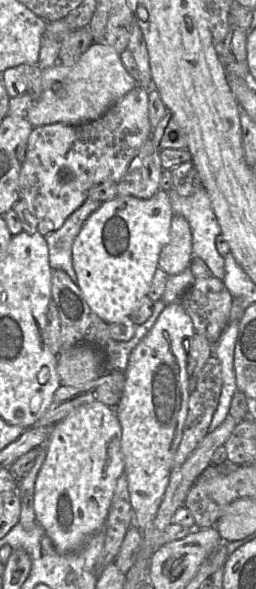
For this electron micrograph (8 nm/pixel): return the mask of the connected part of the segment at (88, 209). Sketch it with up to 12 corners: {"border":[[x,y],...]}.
{"border":[[86,199],[45,237],[50,266],[76,283],[72,248],[88,217],[102,202]]}

